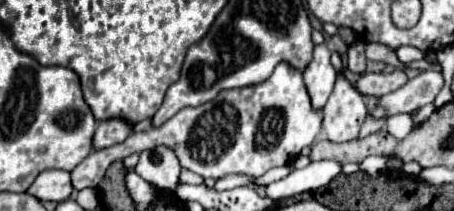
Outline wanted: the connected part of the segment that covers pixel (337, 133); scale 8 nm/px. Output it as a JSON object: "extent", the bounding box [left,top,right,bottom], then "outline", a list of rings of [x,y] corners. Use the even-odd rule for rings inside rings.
{"extent":[324,52,366,143],"outline":[[[338,52],[331,53],[331,63],[338,72],[336,87],[324,107],[324,133],[334,143],[352,141],[358,137],[366,117],[362,95],[346,81],[344,66]]]}

